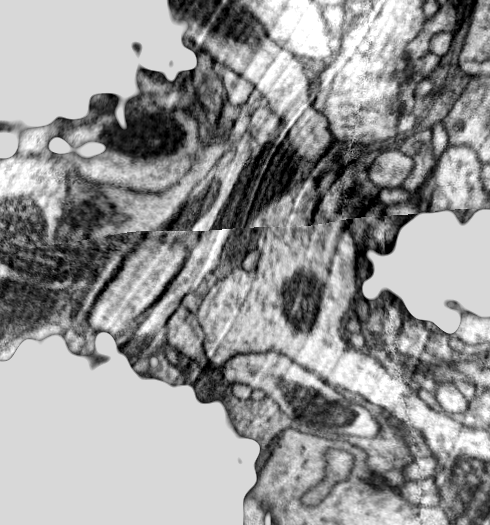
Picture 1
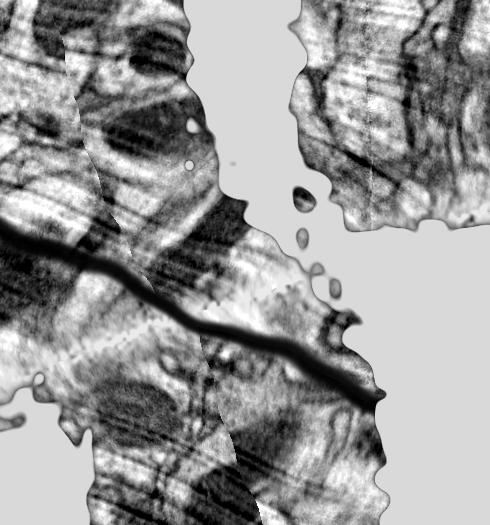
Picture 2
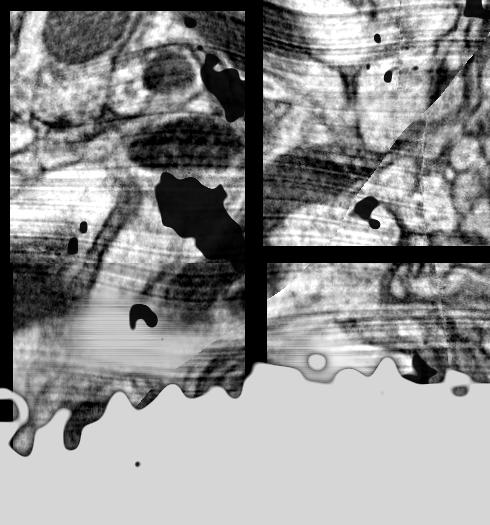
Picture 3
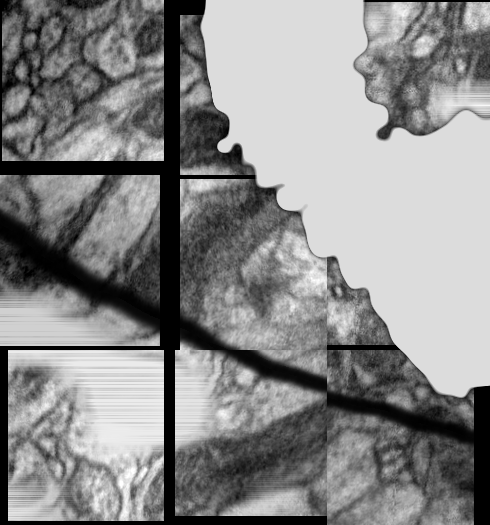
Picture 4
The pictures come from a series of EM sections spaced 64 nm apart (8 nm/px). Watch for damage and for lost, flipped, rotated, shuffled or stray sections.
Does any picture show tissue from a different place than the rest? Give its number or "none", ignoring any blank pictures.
none

